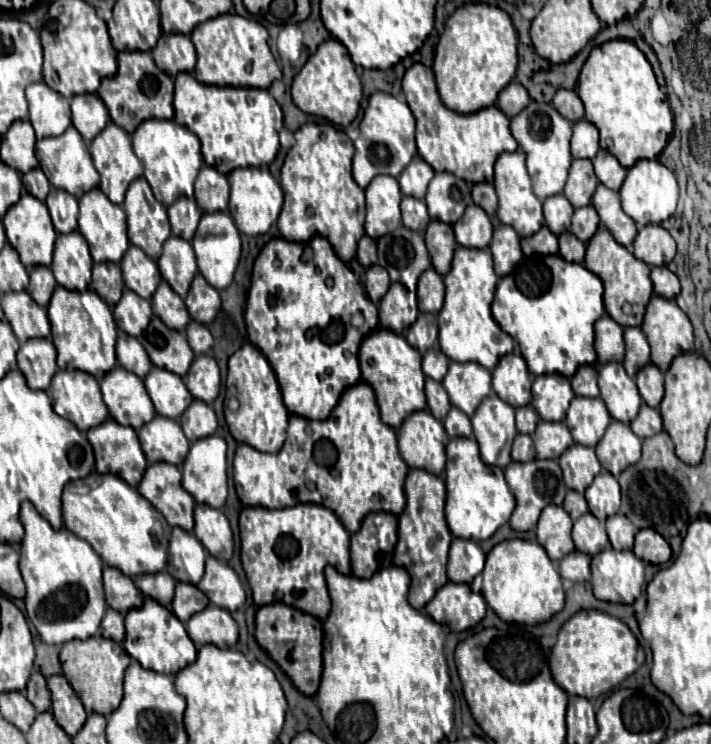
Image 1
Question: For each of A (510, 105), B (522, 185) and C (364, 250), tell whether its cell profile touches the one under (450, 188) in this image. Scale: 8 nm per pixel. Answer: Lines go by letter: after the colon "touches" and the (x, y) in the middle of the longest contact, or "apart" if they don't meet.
A: apart
B: apart
C: apart

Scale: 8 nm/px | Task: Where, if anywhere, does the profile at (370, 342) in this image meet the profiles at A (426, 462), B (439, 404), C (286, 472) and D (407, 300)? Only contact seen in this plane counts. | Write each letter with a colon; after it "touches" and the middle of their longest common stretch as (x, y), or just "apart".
A: touches (410, 415)
B: touches (425, 393)
C: touches (377, 405)
D: touches (391, 331)

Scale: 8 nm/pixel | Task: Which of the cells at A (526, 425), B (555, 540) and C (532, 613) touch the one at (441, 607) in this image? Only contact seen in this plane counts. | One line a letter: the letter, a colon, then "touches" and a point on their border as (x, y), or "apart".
A: apart
B: apart
C: touches (484, 599)

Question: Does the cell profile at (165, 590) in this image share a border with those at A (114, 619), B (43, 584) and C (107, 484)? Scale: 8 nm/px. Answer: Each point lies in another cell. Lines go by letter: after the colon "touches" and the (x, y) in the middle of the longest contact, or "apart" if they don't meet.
A: apart
B: apart
C: touches (150, 573)

